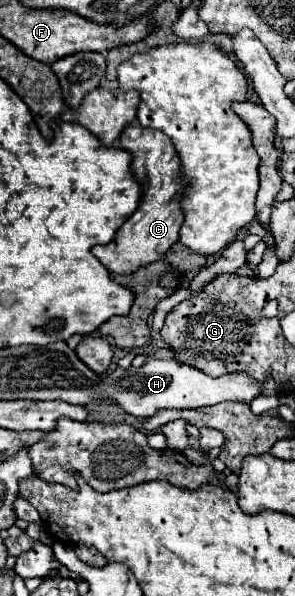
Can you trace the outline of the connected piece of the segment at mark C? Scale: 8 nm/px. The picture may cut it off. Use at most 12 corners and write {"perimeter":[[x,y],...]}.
{"perimeter":[[133,123],[119,147],[141,185],[137,211],[91,253],[129,275],[165,259],[183,223],[179,155]]}

